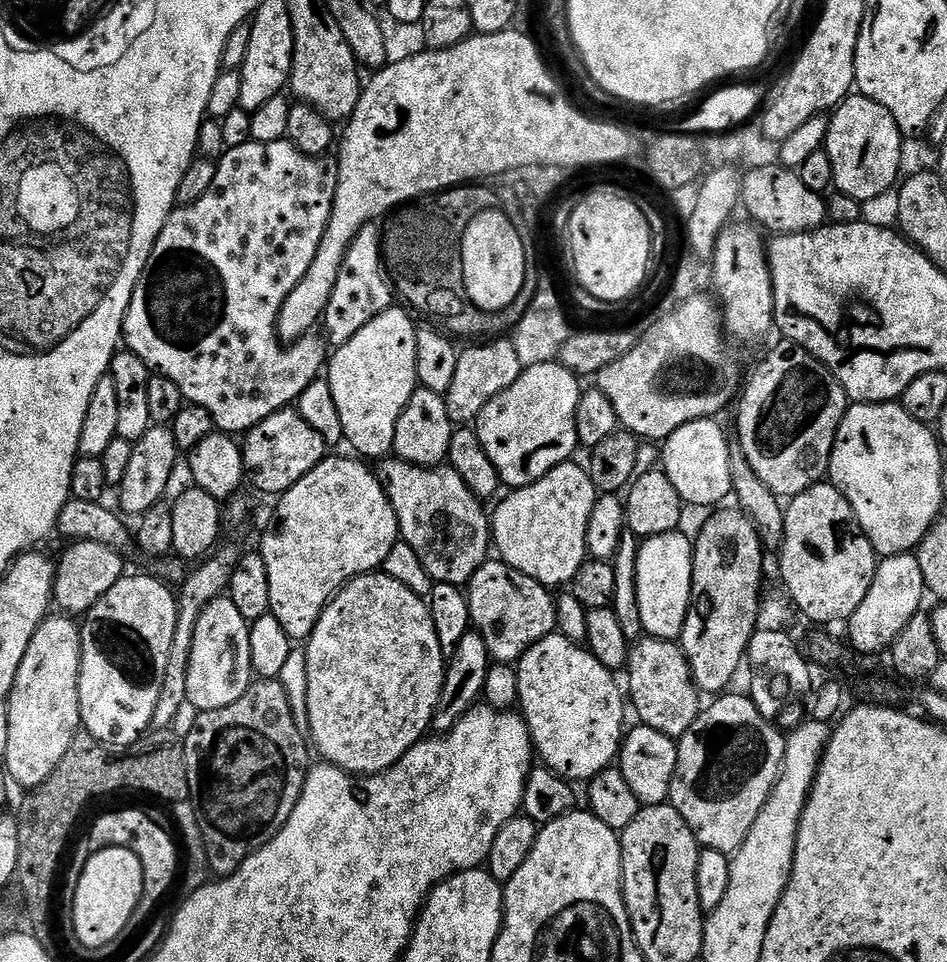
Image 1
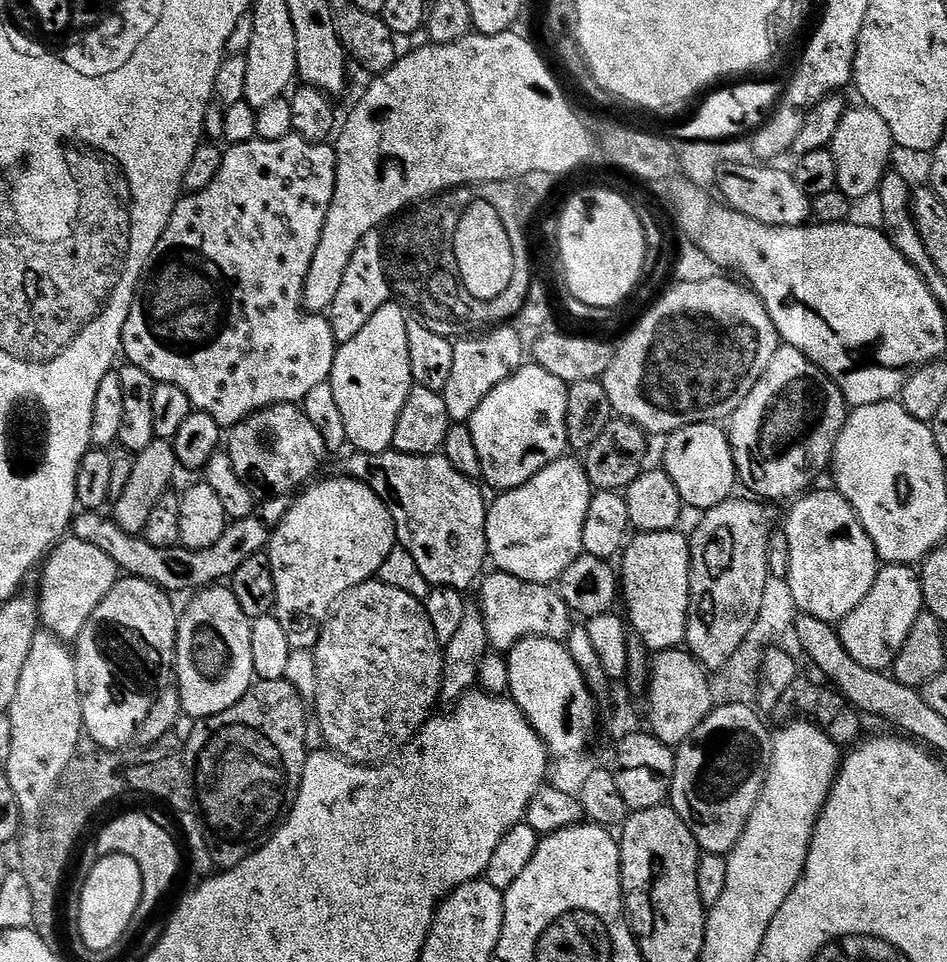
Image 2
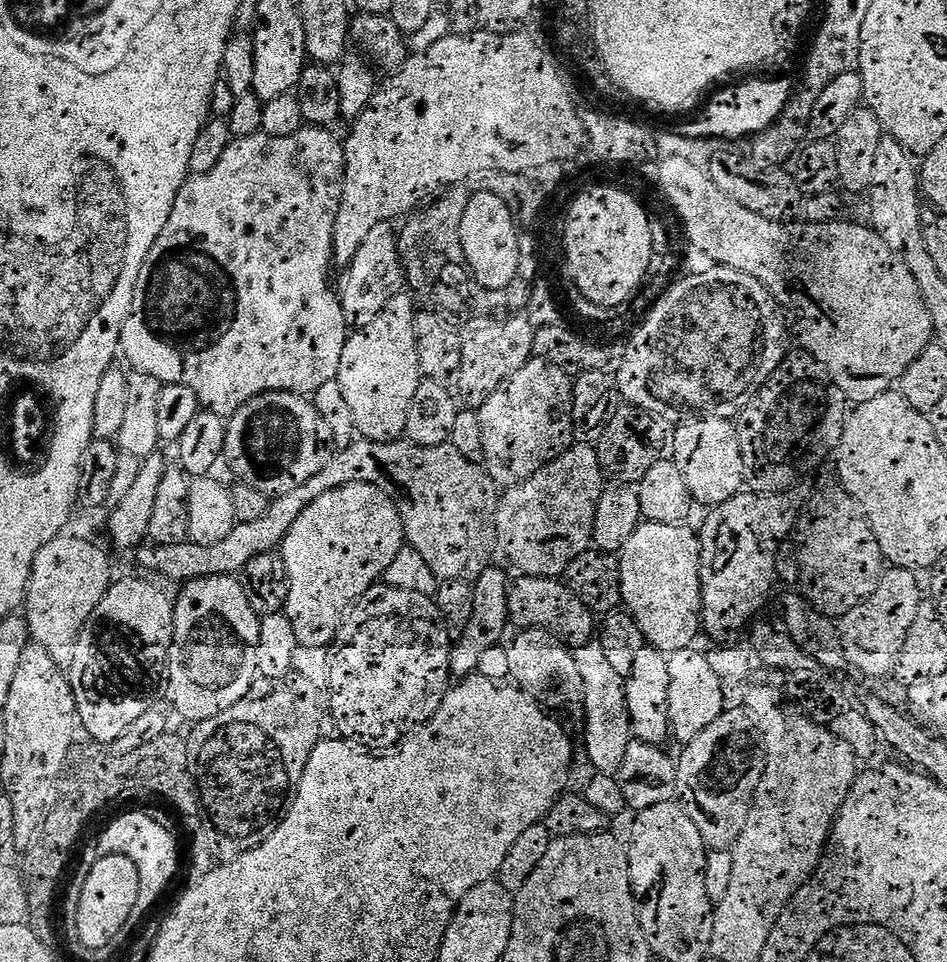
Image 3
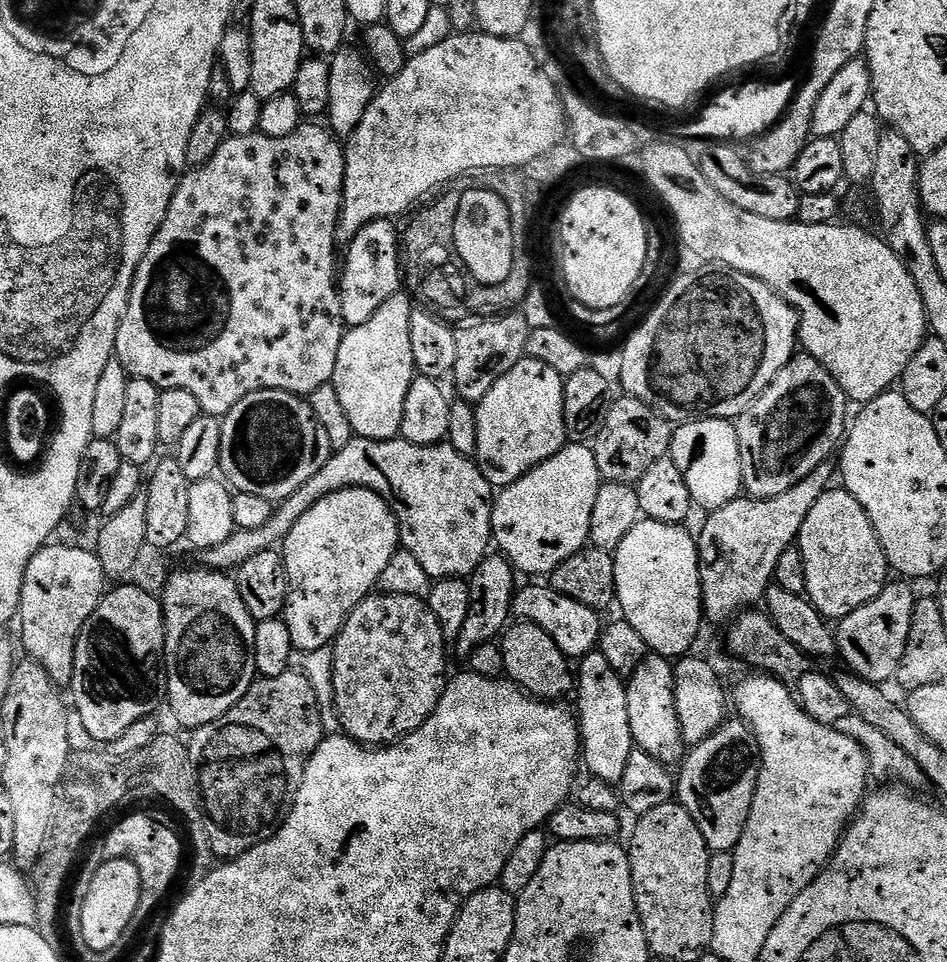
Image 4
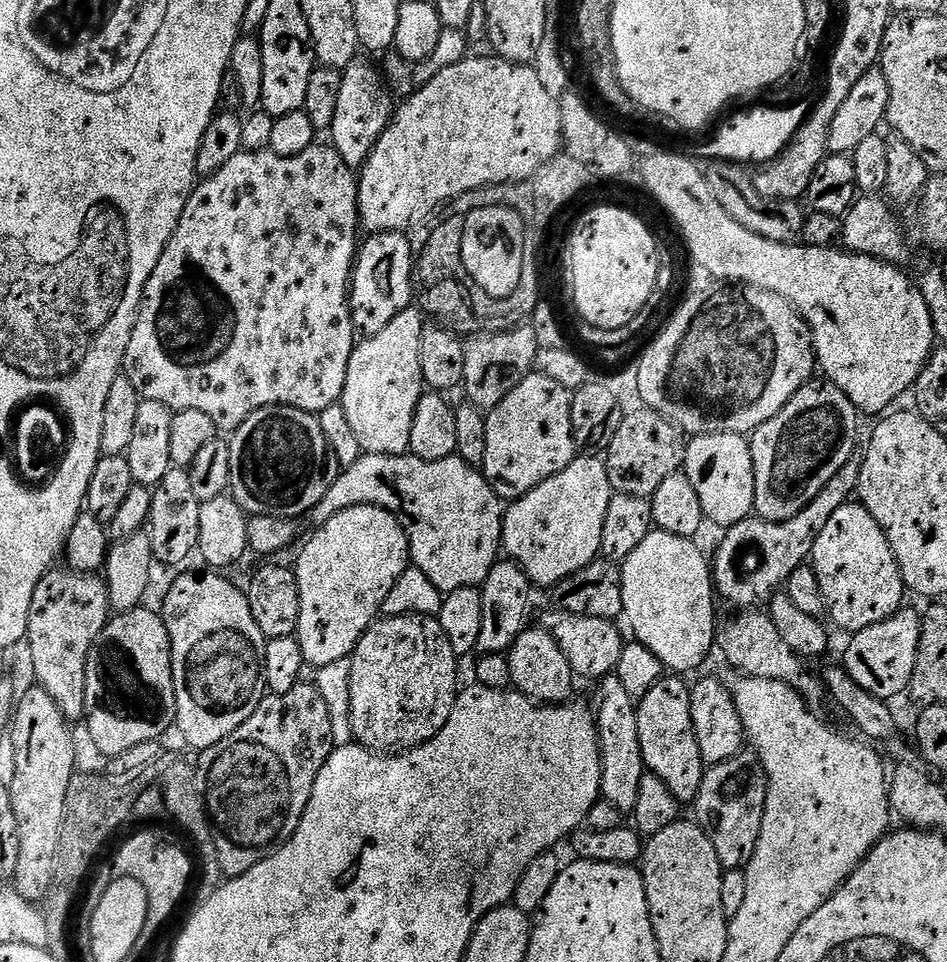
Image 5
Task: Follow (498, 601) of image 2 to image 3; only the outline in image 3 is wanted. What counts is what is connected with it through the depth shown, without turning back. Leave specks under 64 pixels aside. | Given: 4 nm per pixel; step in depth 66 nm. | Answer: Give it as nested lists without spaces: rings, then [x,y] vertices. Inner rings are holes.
[[[521,575],[516,579],[520,580],[513,579],[508,590],[506,616],[511,623],[513,620],[517,624],[517,629],[540,628],[573,650],[593,639],[598,628],[597,617],[568,589],[567,584],[546,576]]]

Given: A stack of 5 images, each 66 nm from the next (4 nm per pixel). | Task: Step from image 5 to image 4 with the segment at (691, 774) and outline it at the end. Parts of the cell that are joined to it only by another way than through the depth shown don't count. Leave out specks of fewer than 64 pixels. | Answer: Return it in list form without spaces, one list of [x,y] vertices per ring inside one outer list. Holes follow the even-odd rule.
[[[645,655],[644,661],[631,673],[627,685],[633,745],[662,765],[679,765],[686,756],[686,745],[676,709],[676,674],[673,661],[667,656]]]

